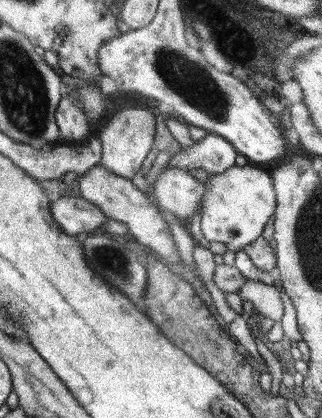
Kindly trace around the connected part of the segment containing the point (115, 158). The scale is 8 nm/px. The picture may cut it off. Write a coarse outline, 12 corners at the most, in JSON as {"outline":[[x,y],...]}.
{"outline":[[147,108],[115,112],[100,136],[105,170],[131,181],[155,140]]}

